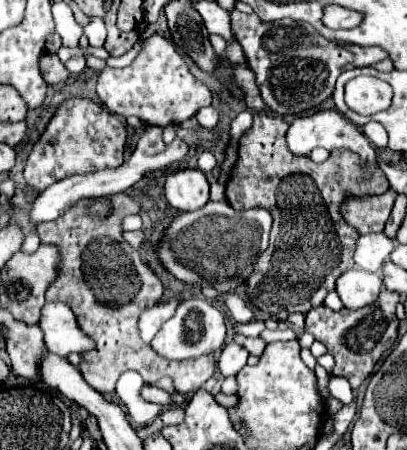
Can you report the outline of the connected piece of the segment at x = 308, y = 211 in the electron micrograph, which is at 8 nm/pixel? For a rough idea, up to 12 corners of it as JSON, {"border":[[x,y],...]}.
{"border":[[255,114],[225,196],[273,216],[249,304],[307,314],[353,266],[347,196],[381,170],[335,150],[293,156],[289,124]]}

